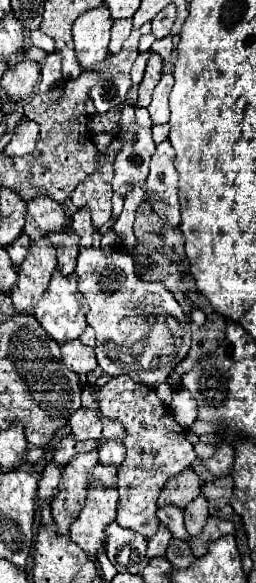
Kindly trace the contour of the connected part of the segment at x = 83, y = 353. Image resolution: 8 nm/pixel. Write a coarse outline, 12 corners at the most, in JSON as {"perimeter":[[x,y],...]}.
{"perimeter":[[81,340],[61,346],[65,366],[89,374],[97,366],[95,350]]}

